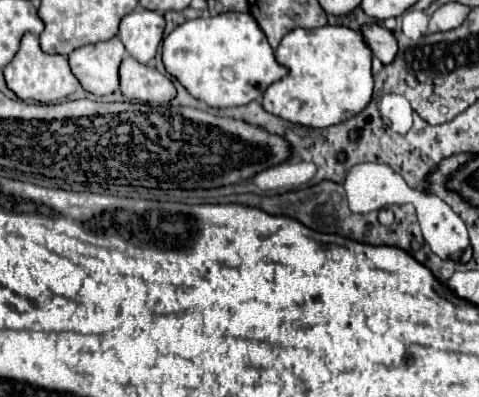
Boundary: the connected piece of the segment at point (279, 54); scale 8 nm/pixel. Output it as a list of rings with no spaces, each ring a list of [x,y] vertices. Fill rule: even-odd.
[[[324,25],[318,29],[306,29],[296,27],[290,31],[282,43],[276,49],[276,59],[290,69],[286,77],[272,83],[264,93],[264,109],[272,115],[278,115],[286,121],[300,123],[306,127],[330,127],[338,125],[362,111],[370,99],[374,89],[374,77],[372,77],[372,49],[364,41],[360,31],[354,31],[344,25]]]

